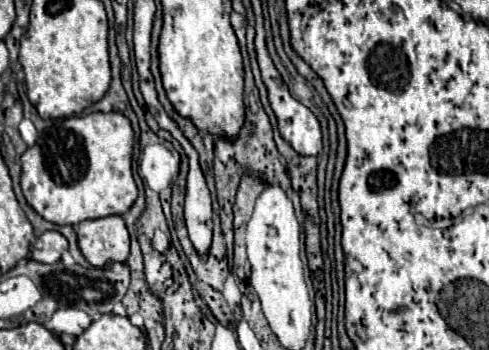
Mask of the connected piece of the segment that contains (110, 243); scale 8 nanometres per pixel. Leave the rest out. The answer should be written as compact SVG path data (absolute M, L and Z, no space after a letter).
M106 216L80 222L78 246L84 252L84 258L96 268L124 262L130 252L130 236L124 218Z

